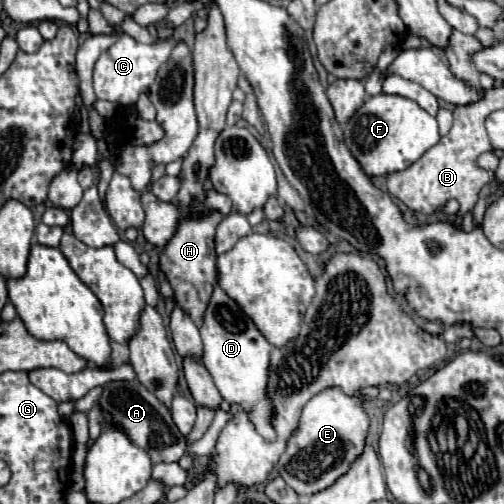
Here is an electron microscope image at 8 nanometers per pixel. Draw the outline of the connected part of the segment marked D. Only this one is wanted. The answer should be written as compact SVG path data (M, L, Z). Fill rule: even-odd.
M221 287L213 291L209 309L205 313L205 323L199 329L203 339L203 365L213 377L215 387L219 389L221 397L231 403L239 405L255 425L257 433L265 441L275 441L277 433L273 427L275 407L271 397L267 395L267 379L269 379L269 353L271 345L259 333L255 323L241 311L241 307L229 299Z

